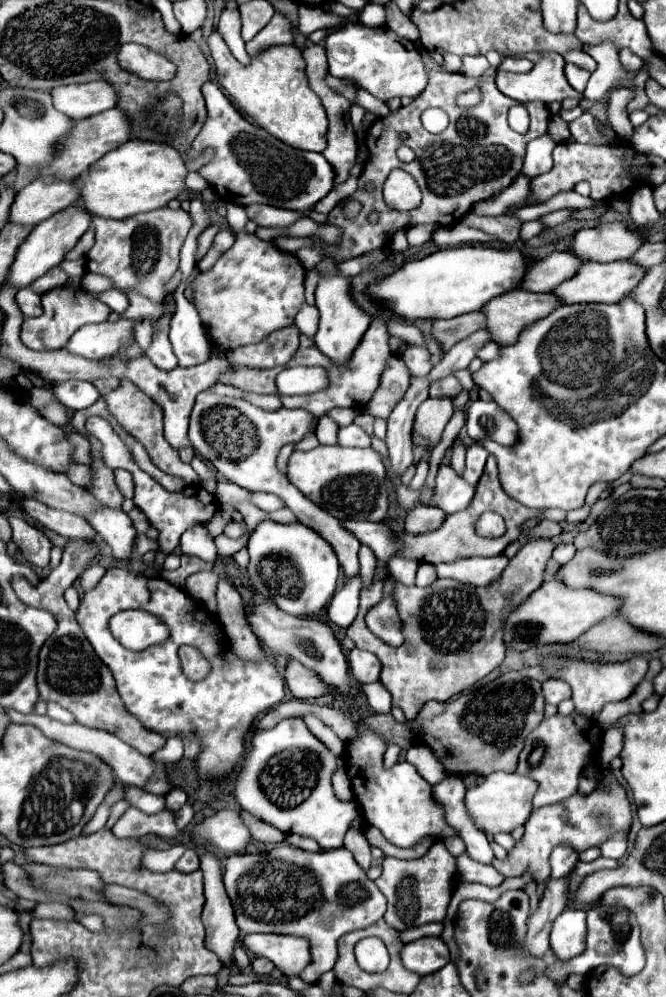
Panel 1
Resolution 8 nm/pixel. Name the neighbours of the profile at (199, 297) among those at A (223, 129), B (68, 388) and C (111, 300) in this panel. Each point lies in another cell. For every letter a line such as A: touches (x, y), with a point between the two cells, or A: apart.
A: touches (231, 202)
B: apart
C: apart

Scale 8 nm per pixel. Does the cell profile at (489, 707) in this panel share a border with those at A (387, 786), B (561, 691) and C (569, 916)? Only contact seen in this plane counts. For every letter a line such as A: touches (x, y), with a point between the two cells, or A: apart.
A: touches (375, 732)
B: touches (542, 694)
C: apart

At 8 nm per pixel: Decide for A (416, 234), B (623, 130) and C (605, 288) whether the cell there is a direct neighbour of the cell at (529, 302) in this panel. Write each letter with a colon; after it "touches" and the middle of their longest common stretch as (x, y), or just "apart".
A: apart
B: apart
C: touches (558, 297)

